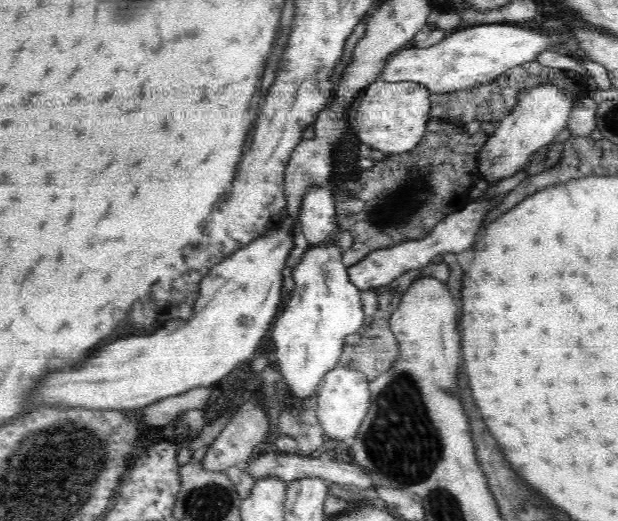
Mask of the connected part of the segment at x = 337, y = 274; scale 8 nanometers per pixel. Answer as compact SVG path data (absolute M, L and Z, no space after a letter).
M338 244L310 245L293 268L294 290L271 328L276 346L276 365L285 388L294 400L303 401L316 394L322 377L337 366L345 345L345 336L358 333L367 324L362 310L360 290L350 282Z

